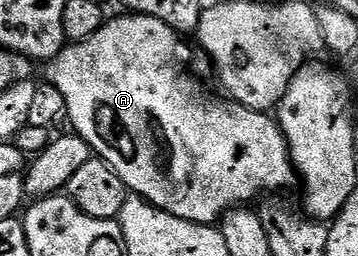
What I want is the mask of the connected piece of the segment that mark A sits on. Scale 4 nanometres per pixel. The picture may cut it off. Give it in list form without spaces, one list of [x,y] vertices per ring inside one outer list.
[[[124,16],[117,17],[114,21],[113,18],[106,20],[105,24],[99,27],[99,31],[95,31],[95,35],[91,35],[86,41],[66,44],[60,55],[48,62],[47,81],[57,88],[59,95],[63,95],[68,124],[73,124],[70,125],[72,132],[82,137],[88,143],[90,150],[112,167],[115,175],[123,179],[126,190],[132,191],[138,197],[144,197],[149,204],[162,209],[164,213],[170,213],[196,225],[216,226],[230,209],[248,206],[250,204],[248,201],[256,202],[258,198],[270,191],[283,191],[281,189],[289,189],[293,184],[295,186],[298,184],[299,178],[293,168],[293,161],[289,158],[289,145],[285,142],[281,126],[269,113],[251,111],[229,99],[220,101],[217,97],[208,97],[204,87],[201,86],[204,84],[190,72],[186,62],[185,65],[181,62],[181,45],[177,42],[179,34],[176,29],[154,17]]]

